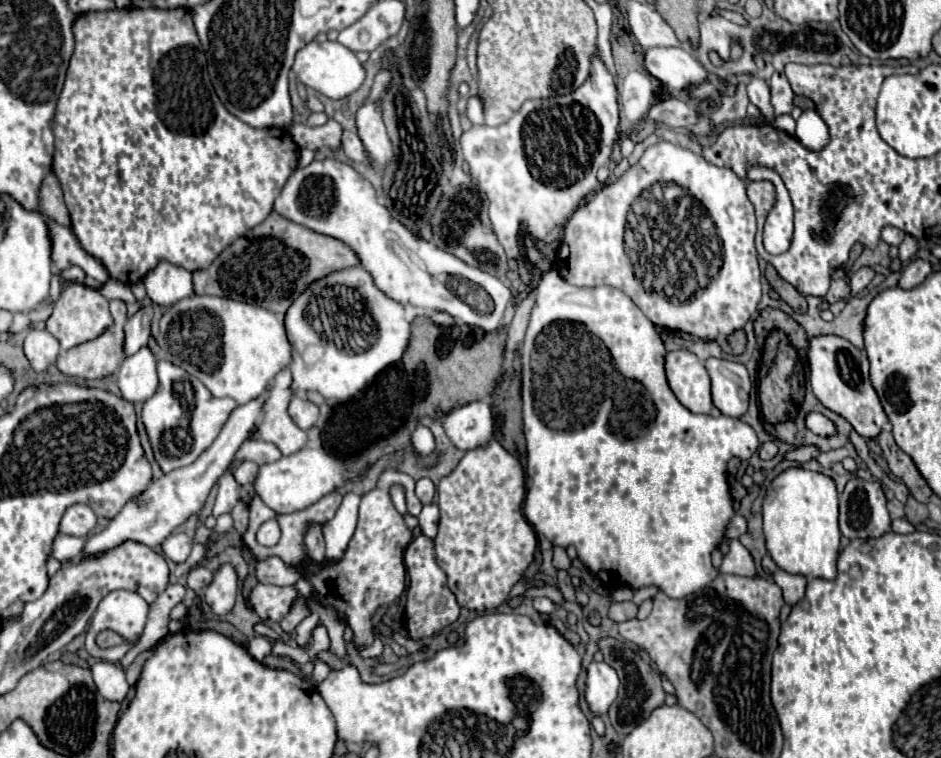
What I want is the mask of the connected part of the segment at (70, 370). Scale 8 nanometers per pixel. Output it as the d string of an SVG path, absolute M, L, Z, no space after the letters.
M111 300L111 316L113 316L113 326L109 326L101 336L83 342L67 352L61 352L57 358L57 368L67 374L67 376L77 376L77 378L89 378L89 380L97 380L97 378L105 378L117 372L119 364L123 362L125 354L123 354L123 326L127 320L127 312L125 312L125 302L121 300Z

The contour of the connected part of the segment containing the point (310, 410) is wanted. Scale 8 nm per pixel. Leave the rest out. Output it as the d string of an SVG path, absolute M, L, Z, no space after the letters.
M299 396L291 398L287 412L293 418L293 422L303 430L309 430L319 418L319 408L313 402L309 402L305 398L299 398Z

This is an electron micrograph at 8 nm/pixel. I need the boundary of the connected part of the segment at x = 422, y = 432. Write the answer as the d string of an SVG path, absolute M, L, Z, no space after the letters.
M417 424L415 430L411 432L411 448L415 450L415 454L419 456L429 456L435 450L435 438L431 434L431 430L423 424Z

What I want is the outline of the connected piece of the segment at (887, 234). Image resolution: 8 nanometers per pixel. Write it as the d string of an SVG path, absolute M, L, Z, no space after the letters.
M885 226L885 228L881 230L881 240L885 240L885 242L887 242L887 244L891 244L891 246L899 246L899 244L901 244L901 240L903 240L903 234L901 234L901 230L899 230L899 228Z

